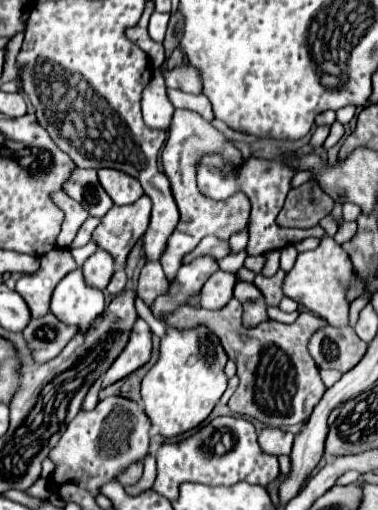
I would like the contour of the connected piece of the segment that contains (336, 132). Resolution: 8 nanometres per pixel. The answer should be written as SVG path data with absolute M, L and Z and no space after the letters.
M335 121L335 123L333 123L333 127L331 127L329 137L327 137L327 139L325 139L325 143L323 143L323 147L325 147L325 149L331 149L331 147L341 139L341 137L343 137L343 125Z

